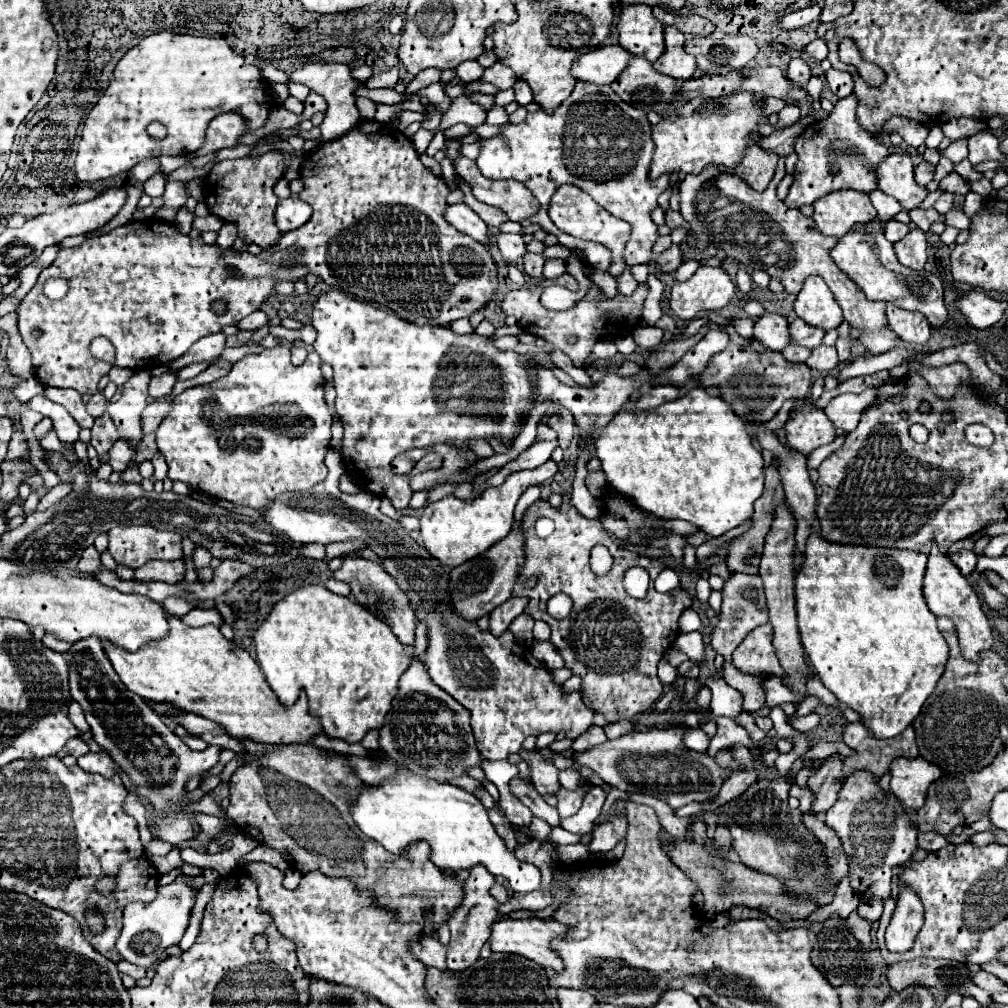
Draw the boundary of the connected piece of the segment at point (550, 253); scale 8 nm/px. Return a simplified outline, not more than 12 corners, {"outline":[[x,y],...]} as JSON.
{"outline":[[562,244],[548,246],[544,258],[566,260],[572,252]]}

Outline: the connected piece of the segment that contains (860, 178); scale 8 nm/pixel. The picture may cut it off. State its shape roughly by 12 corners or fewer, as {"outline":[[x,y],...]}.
{"outline":[[856,96],[796,140],[788,208],[834,190],[872,192],[888,150]]}

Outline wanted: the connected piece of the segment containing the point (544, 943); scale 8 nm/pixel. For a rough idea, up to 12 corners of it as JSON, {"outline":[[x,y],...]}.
{"outline":[[506,918],[492,928],[492,952],[520,954],[564,972],[550,948],[568,926],[554,918]]}

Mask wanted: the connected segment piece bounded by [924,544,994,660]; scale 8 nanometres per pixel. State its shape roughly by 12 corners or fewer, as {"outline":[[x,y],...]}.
{"outline":[[932,544],[924,598],[954,622],[964,658],[994,644],[978,594]]}

